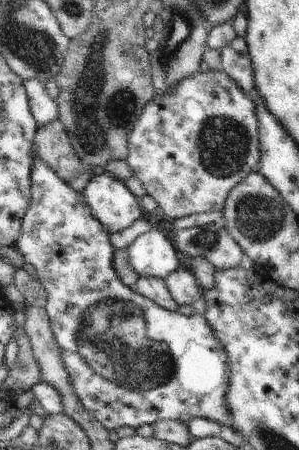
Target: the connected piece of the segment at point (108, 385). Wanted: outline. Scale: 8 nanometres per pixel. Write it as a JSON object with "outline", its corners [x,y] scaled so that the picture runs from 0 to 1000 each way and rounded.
{"outline":[[[114,336],[114,360],[104,382],[104,438],[100,438],[100,453],[90,467],[90,473],[80,478],[77,491],[74,491],[74,507],[67,513],[64,531],[57,533],[54,549],[60,558],[74,562],[84,576],[84,584],[100,584],[110,589],[110,593],[127,602],[124,616],[134,620],[134,627],[144,631],[144,638],[154,647],[154,676],[147,678],[164,709],[167,709],[167,729],[171,736],[181,740],[184,758],[194,762],[194,769],[201,771],[201,787],[204,798],[211,800],[217,820],[224,822],[224,829],[231,831],[234,853],[244,858],[247,876],[258,878],[258,882],[271,889],[271,896],[278,902],[284,902],[284,909],[298,913],[298,918],[311,920],[311,927],[318,931],[328,931],[365,958],[385,956],[395,949],[411,949],[411,944],[431,944],[431,949],[445,949],[445,953],[458,953],[472,947],[495,947],[495,944],[515,944],[518,938],[538,936],[538,933],[599,933],[602,938],[635,936],[635,931],[645,931],[649,927],[686,927],[699,931],[716,931],[719,936],[739,938],[742,942],[753,942],[756,947],[773,947],[783,953],[783,947],[776,944],[776,931],[766,922],[766,916],[756,907],[756,873],[759,862],[766,860],[769,849],[769,824],[763,813],[763,789],[753,776],[746,776],[742,762],[716,747],[716,740],[709,736],[709,727],[702,724],[702,718],[689,711],[689,704],[682,698],[645,698],[642,702],[622,702],[619,698],[609,698],[602,691],[575,693],[562,687],[552,687],[548,682],[538,682],[535,678],[525,678],[525,673],[508,671],[505,667],[495,667],[482,656],[472,656],[468,651],[458,651],[448,642],[428,640],[425,633],[418,633],[405,618],[395,613],[395,607],[385,602],[381,596],[381,558],[385,551],[378,549],[378,542],[368,538],[368,518],[358,513],[358,507],[348,500],[338,500],[324,487],[314,487],[314,478],[308,476],[308,469],[298,464],[298,458],[291,456],[291,449],[284,447],[284,440],[274,438],[274,431],[264,427],[244,422],[231,407],[211,402],[181,380],[171,376],[171,371],[151,362],[151,358],[137,356],[124,344],[120,336]]]}

